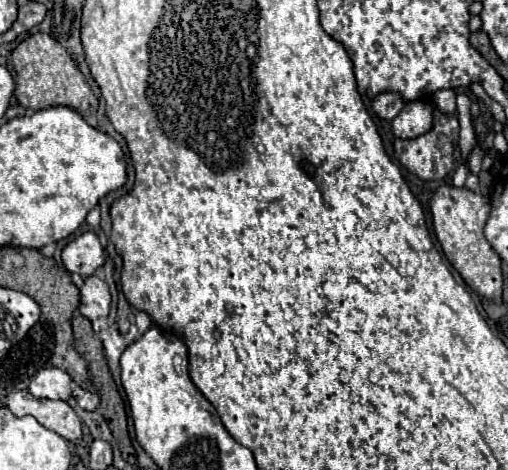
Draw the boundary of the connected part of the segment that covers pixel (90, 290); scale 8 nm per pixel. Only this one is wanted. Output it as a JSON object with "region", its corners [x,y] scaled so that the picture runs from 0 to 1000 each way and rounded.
{"region":[[[189,585],[169,589],[165,606],[157,611],[157,666],[177,683],[197,674],[213,674],[217,662],[217,619],[209,598],[193,594]]]}

